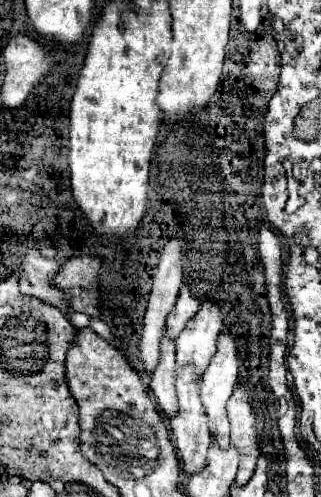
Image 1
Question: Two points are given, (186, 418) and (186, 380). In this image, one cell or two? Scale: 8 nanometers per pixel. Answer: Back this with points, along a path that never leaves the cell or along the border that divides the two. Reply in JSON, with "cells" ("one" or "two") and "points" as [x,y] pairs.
{"cells":"one","points":[[192,401]]}

